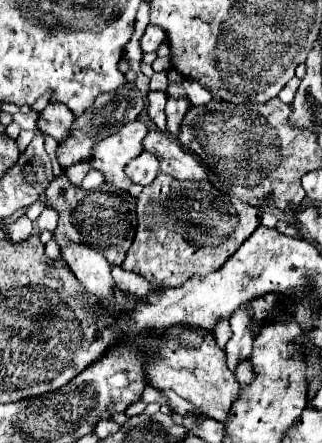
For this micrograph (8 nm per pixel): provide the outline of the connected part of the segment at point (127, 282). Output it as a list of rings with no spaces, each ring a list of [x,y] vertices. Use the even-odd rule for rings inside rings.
[[[113,267],[113,269],[111,269],[111,275],[113,275],[113,279],[115,279],[115,283],[117,283],[117,287],[119,287],[121,291],[135,293],[137,297],[143,297],[143,295],[147,295],[149,291],[155,291],[155,287],[153,287],[151,283],[147,283],[147,281],[141,279],[141,277],[137,277],[135,273],[127,273],[127,271],[121,269],[121,267]]]

